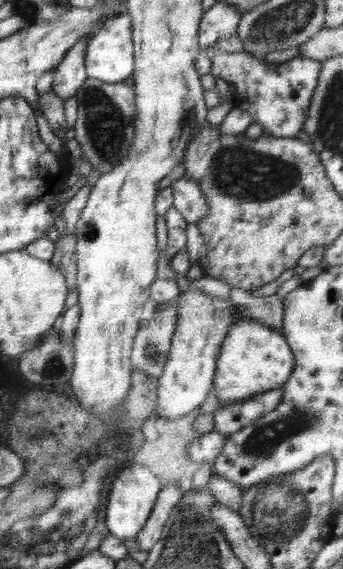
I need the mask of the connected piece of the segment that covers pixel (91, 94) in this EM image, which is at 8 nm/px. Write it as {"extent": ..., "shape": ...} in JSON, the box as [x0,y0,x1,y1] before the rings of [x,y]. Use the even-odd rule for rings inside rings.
{"extent":[74,78,136,175],"shape":[[[87,78],[74,95],[78,101],[77,123],[74,126],[75,139],[81,145],[83,156],[97,168],[101,175],[109,173],[128,152],[136,120],[134,89],[119,83],[106,83],[98,79]]]}

